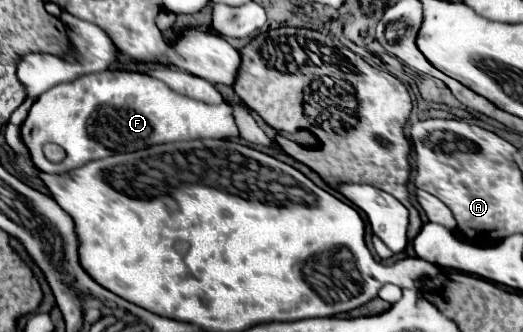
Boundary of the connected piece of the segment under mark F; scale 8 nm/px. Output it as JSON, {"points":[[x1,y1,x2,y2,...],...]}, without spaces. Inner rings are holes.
{"points":[[104,70,86,74,82,78,76,78,66,84,58,84,50,90,46,90,32,106,26,122,22,124,22,140,30,148,34,164,48,174,60,174,70,172,74,168,80,168,82,164,90,160,108,158,112,154,120,152,134,152,148,148,150,144,164,144,164,142,176,142,176,140,194,140,194,138,238,138,238,128,232,116,232,110,226,102,212,106,204,102,196,102,188,96,176,94,160,80,154,80,148,74,142,72,130,72,130,70],[46,142,56,142,66,150,66,160,60,164,54,164,46,160,42,146]]}

